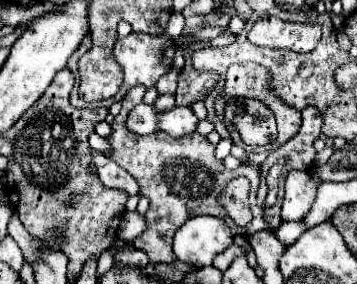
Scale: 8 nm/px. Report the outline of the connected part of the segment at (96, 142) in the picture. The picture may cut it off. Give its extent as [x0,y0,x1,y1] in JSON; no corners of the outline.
[90,132,112,158]

